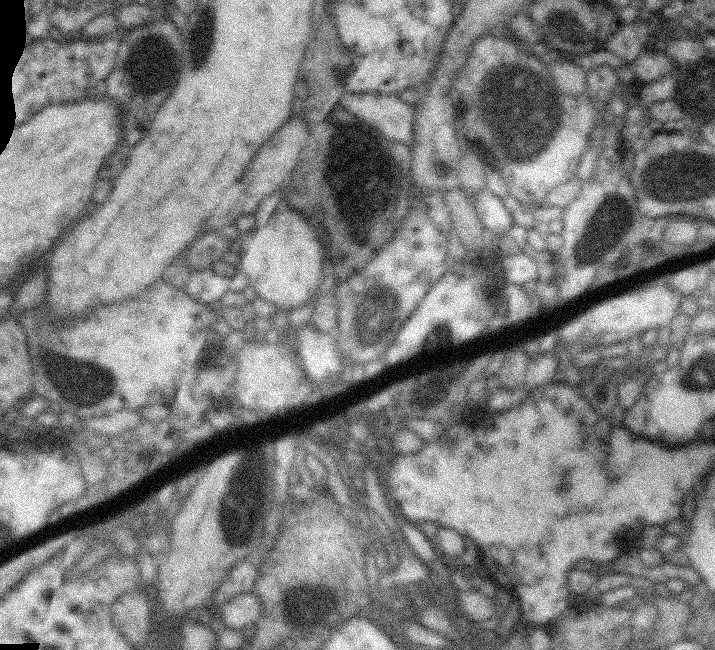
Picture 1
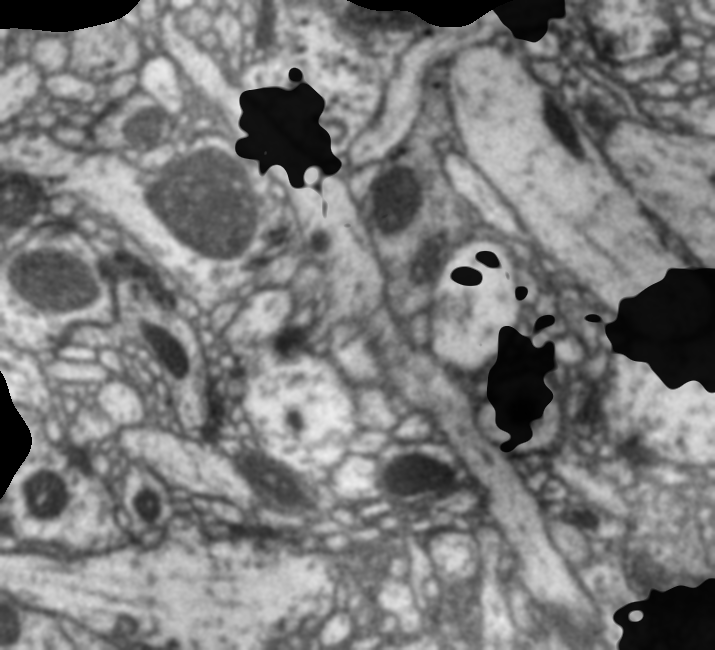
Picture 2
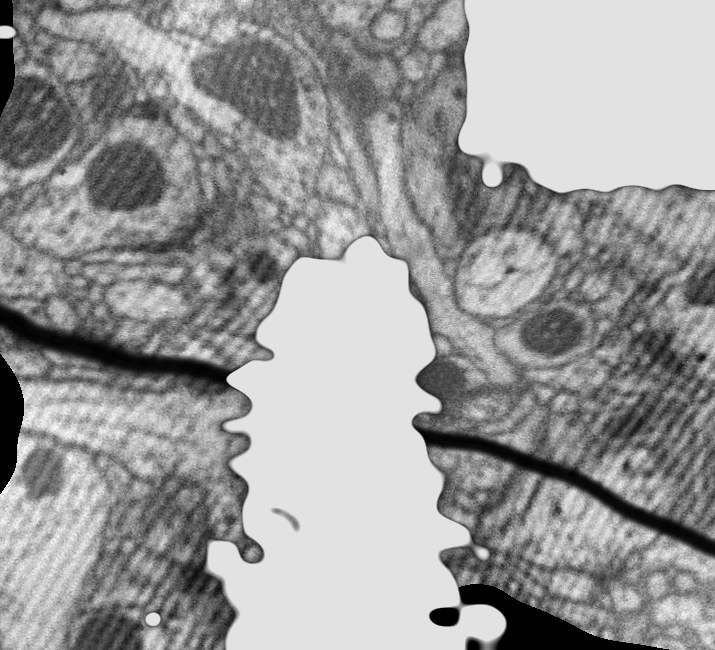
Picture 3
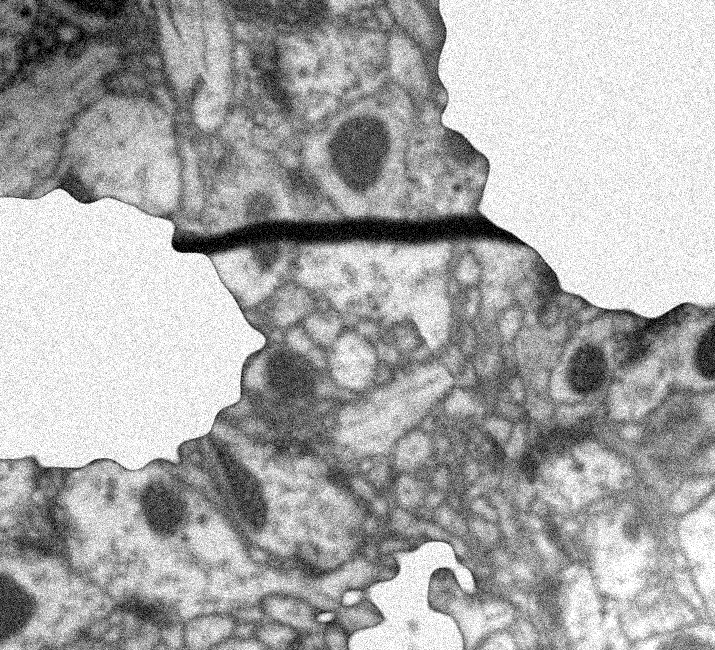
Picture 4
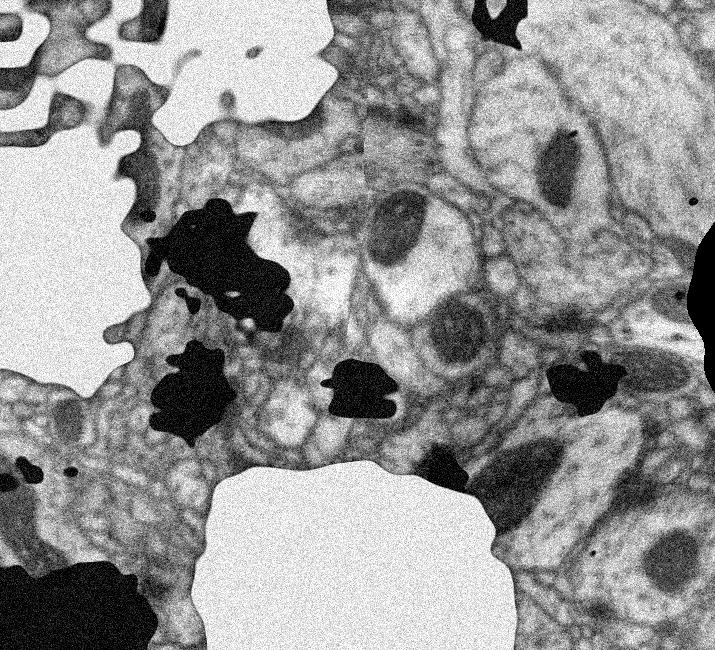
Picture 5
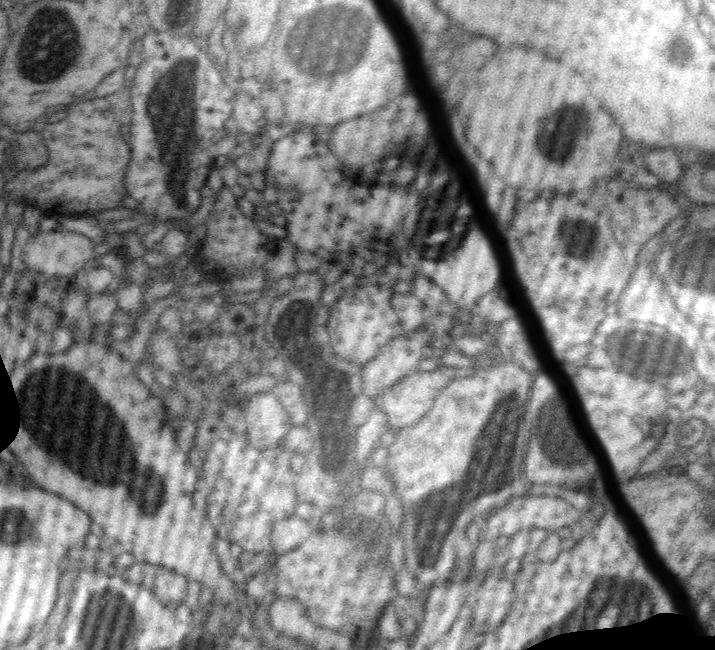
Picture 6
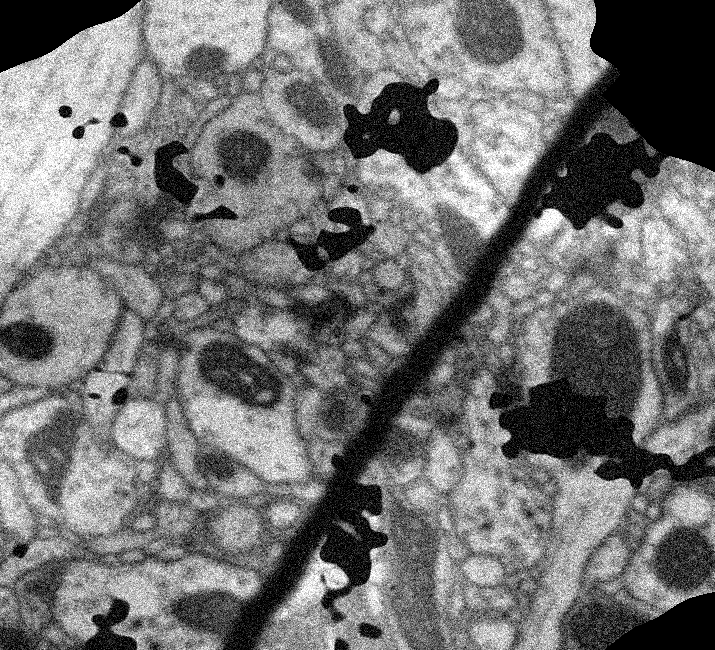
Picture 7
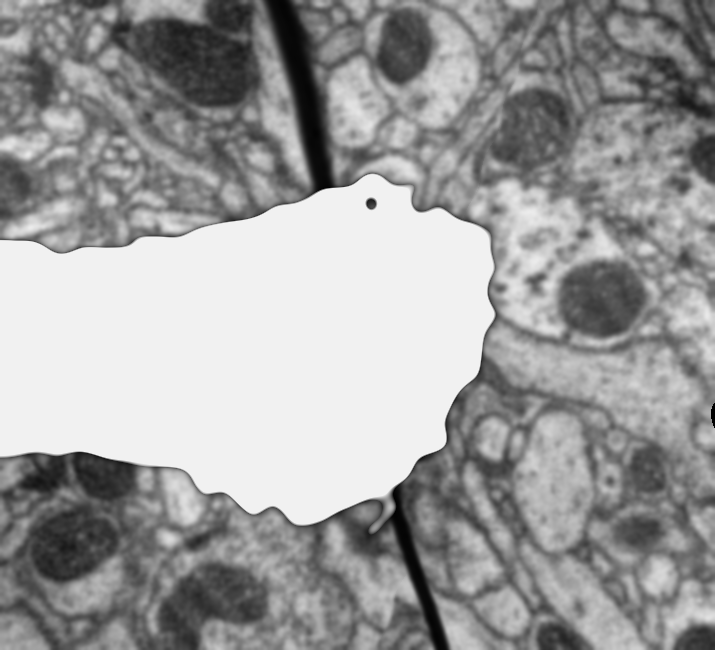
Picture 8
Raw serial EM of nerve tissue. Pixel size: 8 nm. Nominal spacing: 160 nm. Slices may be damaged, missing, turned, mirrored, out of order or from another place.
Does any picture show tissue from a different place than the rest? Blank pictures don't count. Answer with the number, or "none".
8

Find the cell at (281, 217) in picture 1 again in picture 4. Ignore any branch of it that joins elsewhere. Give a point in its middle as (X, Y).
(235, 255)

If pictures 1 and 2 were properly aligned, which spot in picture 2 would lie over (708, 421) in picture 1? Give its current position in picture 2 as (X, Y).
(37, 556)

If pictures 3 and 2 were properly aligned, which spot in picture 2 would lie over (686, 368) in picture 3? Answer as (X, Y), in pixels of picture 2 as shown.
(663, 440)

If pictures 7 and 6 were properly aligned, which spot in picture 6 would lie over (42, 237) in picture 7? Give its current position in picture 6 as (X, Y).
(504, 34)

